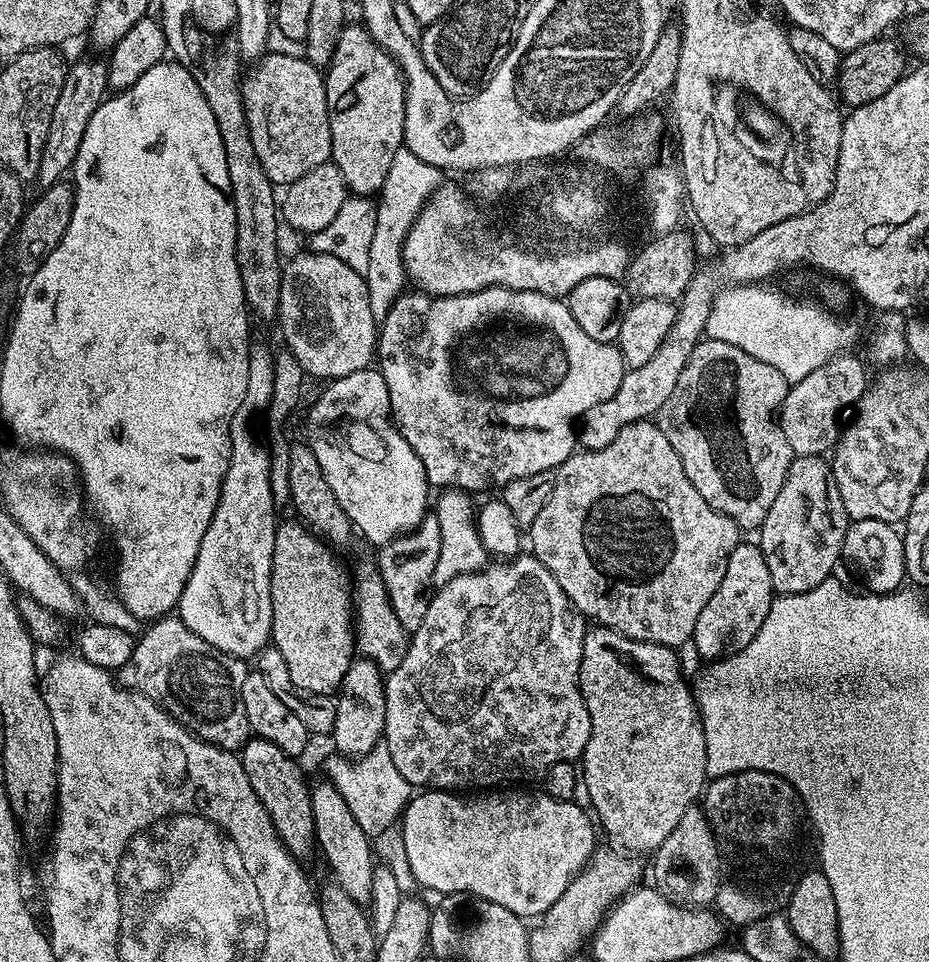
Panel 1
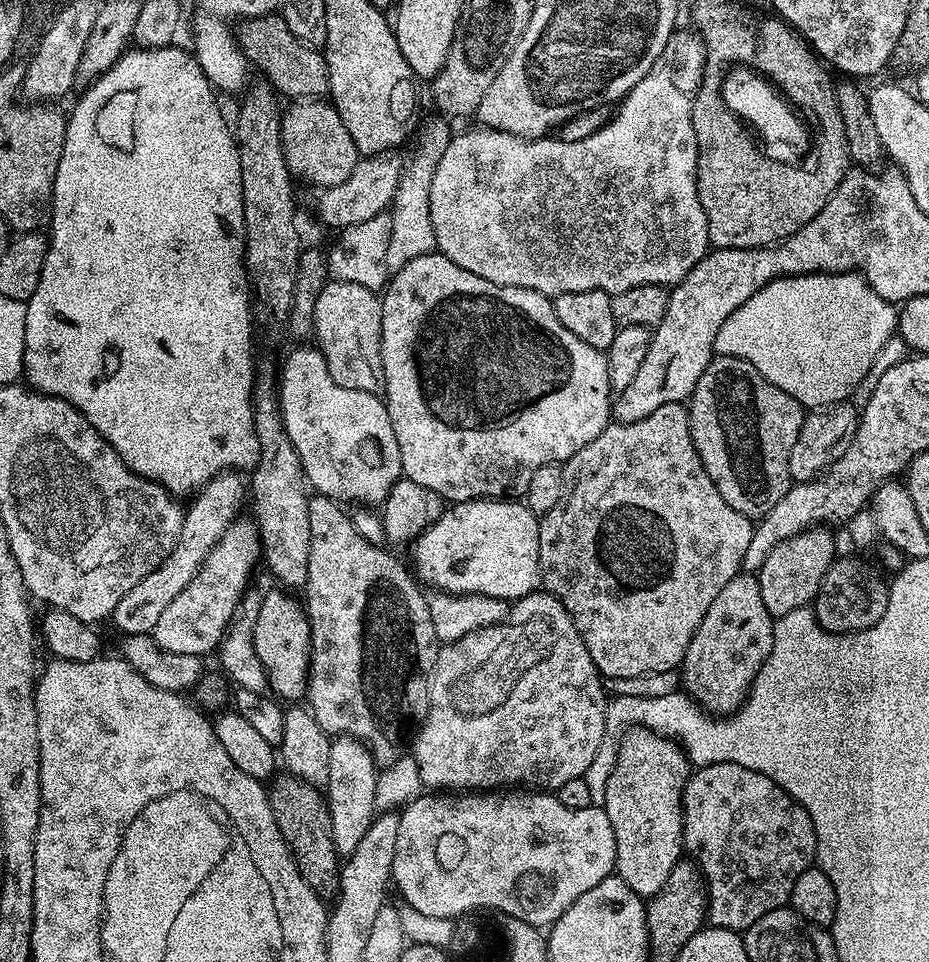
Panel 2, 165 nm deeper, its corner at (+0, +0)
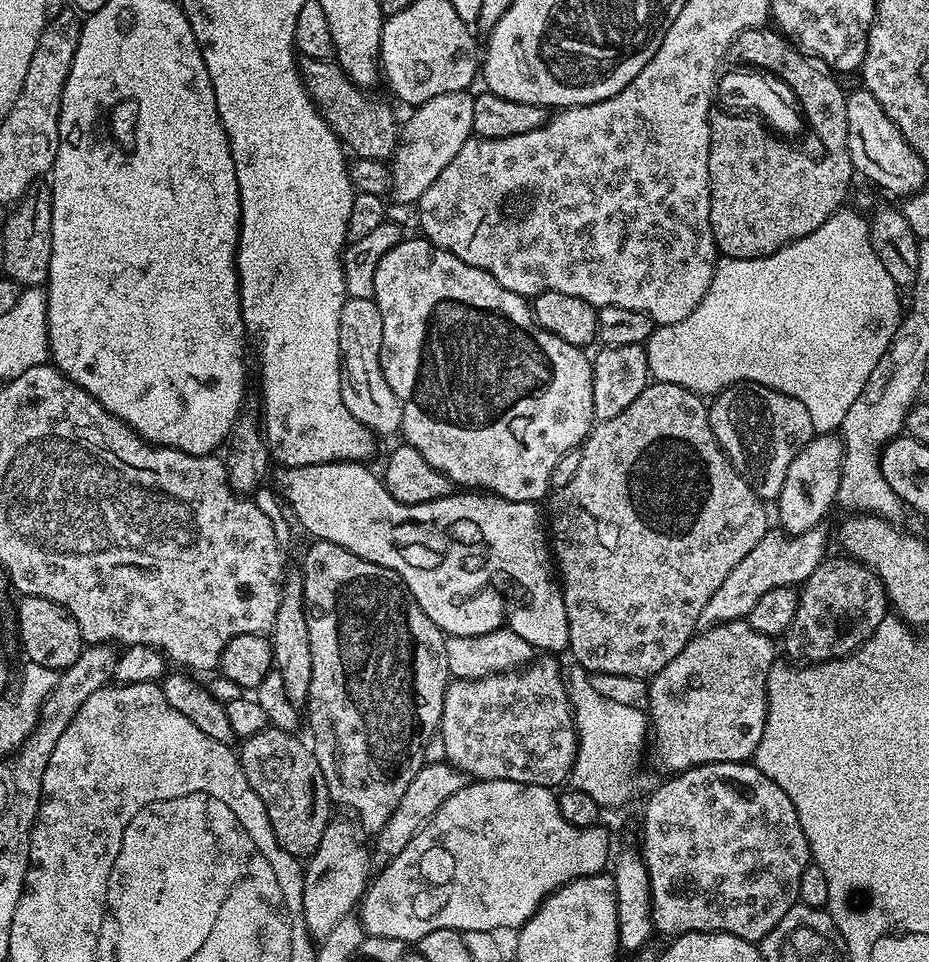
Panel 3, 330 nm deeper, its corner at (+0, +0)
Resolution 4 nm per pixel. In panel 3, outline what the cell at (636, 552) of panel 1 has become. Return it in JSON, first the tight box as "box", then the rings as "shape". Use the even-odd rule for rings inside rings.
{"box":[550,383,770,680],"shape":[[[649,383],[648,387],[622,410],[622,414],[609,420],[601,420],[593,427],[580,448],[582,462],[578,462],[578,470],[574,478],[566,482],[566,486],[559,489],[556,505],[552,508],[552,528],[550,524],[550,552],[554,557],[555,567],[558,569],[560,587],[564,589],[566,602],[566,622],[568,623],[568,648],[572,652],[571,659],[580,664],[587,672],[601,672],[602,674],[626,674],[630,678],[648,680],[656,676],[662,666],[666,666],[673,658],[678,658],[682,650],[693,636],[697,635],[698,614],[706,602],[714,595],[714,590],[726,582],[726,574],[762,542],[762,538],[770,531],[768,512],[765,501],[744,479],[734,470],[726,454],[720,449],[720,444],[714,438],[714,430],[710,426],[708,417],[709,405],[696,393],[686,390],[682,386],[673,384]]]}

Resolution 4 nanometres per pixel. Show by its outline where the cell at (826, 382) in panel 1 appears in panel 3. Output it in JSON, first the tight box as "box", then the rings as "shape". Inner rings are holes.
{"box":[778,434,844,536],"shape":[[[816,434],[812,441],[790,462],[790,470],[786,470],[786,482],[782,482],[782,490],[778,497],[780,504],[780,524],[788,536],[797,536],[817,527],[820,520],[832,504],[837,503],[838,482],[844,461],[844,444],[836,434]]]}

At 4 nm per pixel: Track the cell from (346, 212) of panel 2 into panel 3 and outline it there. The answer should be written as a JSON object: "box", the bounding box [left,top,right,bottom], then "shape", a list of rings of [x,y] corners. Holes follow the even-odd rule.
{"box":[390,90,474,205],"shape":[[[465,90],[454,94],[438,94],[430,102],[417,104],[411,109],[412,117],[402,124],[402,139],[396,145],[390,159],[392,170],[391,199],[400,204],[415,205],[430,190],[434,178],[454,162],[454,154],[473,135],[474,95]]]}

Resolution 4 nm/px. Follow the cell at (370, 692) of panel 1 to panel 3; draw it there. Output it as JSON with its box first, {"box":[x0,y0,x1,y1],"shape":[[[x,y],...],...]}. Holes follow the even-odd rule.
{"box":[302,819,370,942],"shape":[[[333,819],[318,842],[318,850],[307,857],[303,869],[302,912],[313,941],[319,942],[342,922],[342,918],[353,915],[354,909],[364,898],[370,883],[370,848],[364,845],[365,833],[358,827],[355,819]]]}

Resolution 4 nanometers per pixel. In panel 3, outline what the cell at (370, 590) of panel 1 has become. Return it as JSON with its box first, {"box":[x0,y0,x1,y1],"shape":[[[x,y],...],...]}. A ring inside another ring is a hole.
{"box":[304,540,450,834],"shape":[[[316,540],[308,548],[304,556],[304,613],[306,626],[310,630],[310,658],[314,658],[314,670],[310,674],[310,694],[306,705],[306,724],[312,727],[310,747],[318,758],[318,766],[322,766],[322,778],[326,778],[328,793],[333,805],[349,808],[357,825],[365,833],[375,834],[386,826],[390,814],[398,810],[402,796],[410,787],[410,782],[422,770],[426,763],[424,755],[428,752],[428,743],[437,735],[444,709],[444,692],[450,683],[450,673],[446,662],[446,637],[444,631],[430,618],[426,618],[426,610],[418,606],[418,602],[408,593],[407,586],[400,581],[400,575],[394,570],[386,570],[386,566],[378,566],[374,562],[366,562],[366,558],[358,558],[358,554],[350,554],[342,546],[334,542]]]}

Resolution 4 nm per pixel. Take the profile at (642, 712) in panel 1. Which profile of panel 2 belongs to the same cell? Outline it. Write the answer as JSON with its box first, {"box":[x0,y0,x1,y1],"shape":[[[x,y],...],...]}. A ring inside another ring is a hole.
{"box":[603,728,690,898],"shape":[[[630,728],[620,737],[616,746],[616,761],[606,782],[603,810],[614,830],[617,843],[615,875],[621,876],[642,898],[651,898],[662,890],[670,870],[682,858],[684,842],[684,787],[690,775],[688,755],[683,747],[670,736],[651,732],[648,728]]]}

